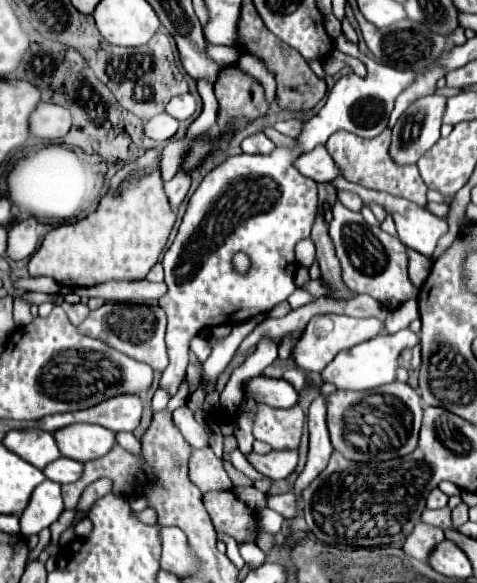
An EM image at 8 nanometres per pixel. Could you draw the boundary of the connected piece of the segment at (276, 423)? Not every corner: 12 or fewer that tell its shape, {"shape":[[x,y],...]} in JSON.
{"shape":[[259,403],[257,441],[273,449],[297,449],[305,413]]}

